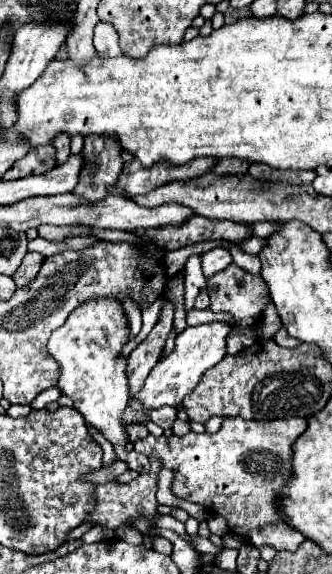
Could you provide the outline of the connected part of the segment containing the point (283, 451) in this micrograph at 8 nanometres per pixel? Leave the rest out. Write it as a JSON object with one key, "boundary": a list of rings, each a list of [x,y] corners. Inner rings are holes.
{"boundary":[[[229,417],[223,421],[223,427],[215,435],[207,433],[193,433],[189,431],[183,437],[177,435],[161,435],[159,439],[151,433],[135,443],[135,451],[145,455],[157,455],[167,469],[173,469],[175,481],[173,481],[173,493],[181,499],[189,499],[193,503],[203,505],[205,509],[219,513],[227,519],[231,533],[245,539],[245,543],[261,547],[269,545],[275,551],[297,551],[297,547],[305,541],[305,537],[289,527],[289,523],[281,515],[279,499],[281,489],[293,475],[293,449],[291,445],[295,439],[307,429],[307,419],[275,419],[275,421],[245,421],[239,417]]]}

